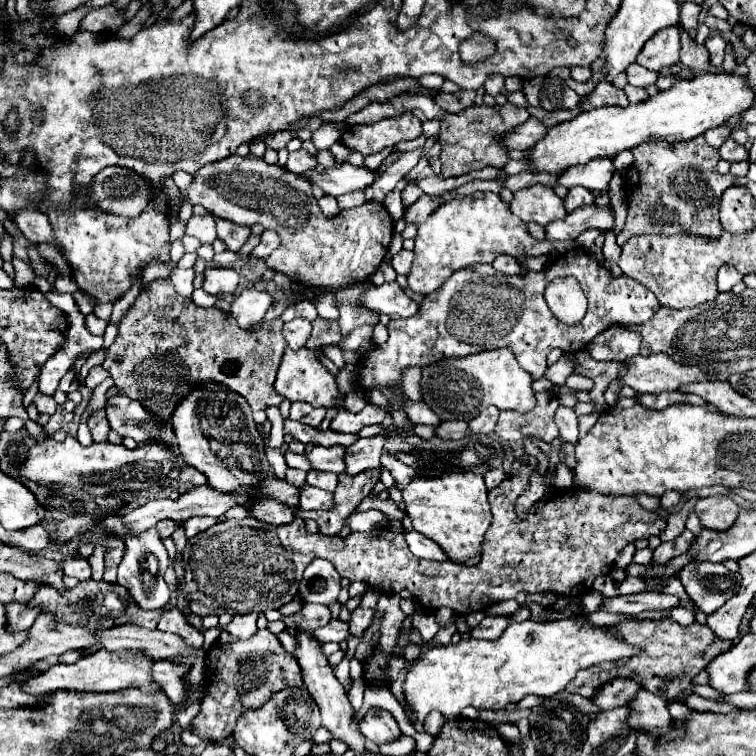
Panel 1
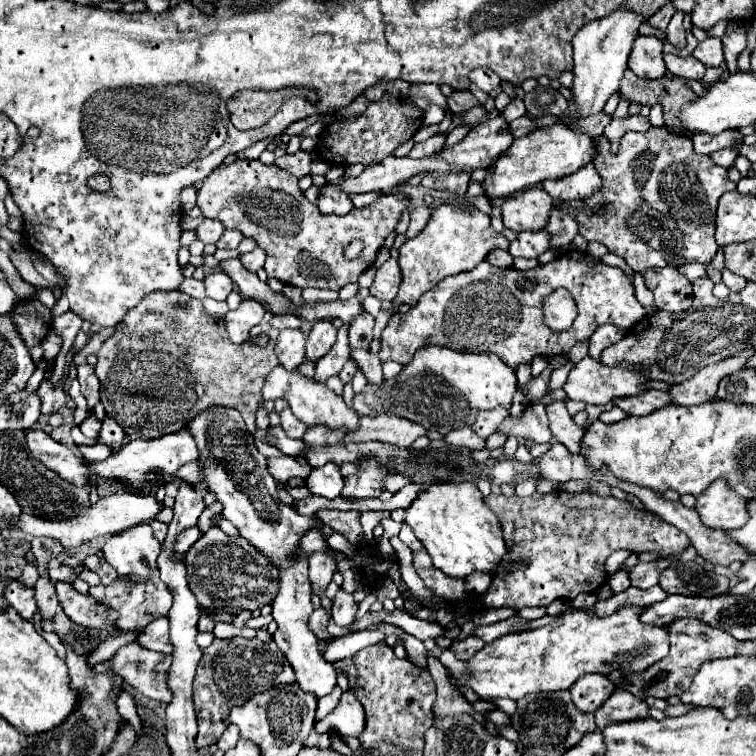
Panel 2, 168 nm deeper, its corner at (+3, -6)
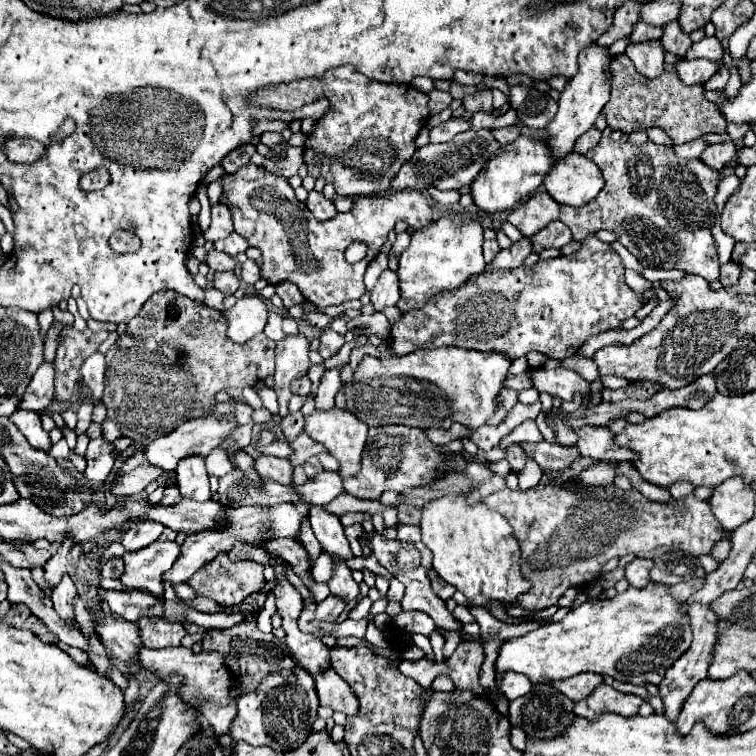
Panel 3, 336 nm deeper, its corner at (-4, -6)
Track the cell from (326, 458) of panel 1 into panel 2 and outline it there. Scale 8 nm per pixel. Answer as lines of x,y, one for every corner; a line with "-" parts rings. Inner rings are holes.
281,456
281,458
267,458
267,472
277,480
287,484
289,478
305,478
309,476
313,468
309,464
299,464
295,458
289,456

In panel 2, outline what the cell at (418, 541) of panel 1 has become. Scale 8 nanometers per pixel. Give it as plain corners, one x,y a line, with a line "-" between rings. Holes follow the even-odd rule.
403,522
403,526
401,526
401,532
399,532
399,540
403,542
403,544
407,544
413,552
417,552
417,550
421,550
421,542
417,540
417,536
413,534
413,530
409,528
409,524
405,524

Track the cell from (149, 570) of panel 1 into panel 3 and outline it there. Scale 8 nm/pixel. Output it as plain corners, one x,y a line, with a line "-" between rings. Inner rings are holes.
140,520
128,526
128,530
124,532
120,544
126,548
126,552
136,552
142,550
146,546
150,546
152,542
158,540
158,536
162,534
164,526
152,520

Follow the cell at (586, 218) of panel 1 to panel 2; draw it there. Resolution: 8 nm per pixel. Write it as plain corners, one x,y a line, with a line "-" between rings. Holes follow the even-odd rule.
545,230
521,232
509,246
509,254
513,258
537,258
547,250
549,250
549,238
545,236

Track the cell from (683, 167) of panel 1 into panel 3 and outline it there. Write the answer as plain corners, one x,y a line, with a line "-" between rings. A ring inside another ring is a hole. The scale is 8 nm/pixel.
602,138
596,148
586,152
586,156
602,170
606,186
586,206
560,206
560,220
570,226
574,240
584,240
588,234
594,234
598,230
610,230
646,268
680,268
688,274
698,274
708,282
720,278
720,262
712,238
712,226
716,222
714,196
720,184
720,170
706,168
706,164
698,158
678,158
672,146
660,146
652,140
636,146
628,140
620,144
612,138

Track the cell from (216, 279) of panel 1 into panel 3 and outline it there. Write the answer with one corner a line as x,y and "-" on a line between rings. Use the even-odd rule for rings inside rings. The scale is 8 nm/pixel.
216,272
212,284
214,284
214,288
218,288
224,296
234,294
234,292
238,290
238,286
240,286
240,282
238,282
238,278
236,278
234,272

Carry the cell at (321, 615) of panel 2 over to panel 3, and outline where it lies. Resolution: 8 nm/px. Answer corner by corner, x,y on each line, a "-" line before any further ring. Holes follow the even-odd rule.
328,596
326,600
318,602
318,608
316,608
316,618
318,620
324,620
324,622
336,622
336,618
344,612
346,604
342,598
338,596

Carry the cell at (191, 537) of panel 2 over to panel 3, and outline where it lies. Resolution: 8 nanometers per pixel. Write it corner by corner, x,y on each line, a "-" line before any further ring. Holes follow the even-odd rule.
154,542
148,548
142,548
140,552
126,552
122,556
124,560
124,574
122,574
122,584
130,586
134,590
150,592
152,596
162,594
162,584
160,576
180,556
180,544
174,542

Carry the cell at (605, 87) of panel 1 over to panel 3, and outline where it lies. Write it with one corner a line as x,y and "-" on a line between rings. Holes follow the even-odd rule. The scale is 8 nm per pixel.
592,126
588,132
584,132
584,134
582,134
582,136
576,140
574,152
580,152
580,154
588,152
588,150
590,150
594,144
598,144
600,136
602,136
602,132
600,132
596,126

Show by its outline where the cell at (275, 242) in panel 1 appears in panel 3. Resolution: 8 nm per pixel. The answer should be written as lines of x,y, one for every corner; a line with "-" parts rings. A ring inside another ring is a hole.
246,260
242,264
242,280
246,284
254,284
256,280
260,280
260,266
256,264
256,260

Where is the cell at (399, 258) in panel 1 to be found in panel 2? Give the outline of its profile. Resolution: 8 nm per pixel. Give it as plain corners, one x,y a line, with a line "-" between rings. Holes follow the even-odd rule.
389,258
381,268
377,268
377,274
373,278
373,284
369,288
371,296
379,300
393,300
401,284
401,270
395,258

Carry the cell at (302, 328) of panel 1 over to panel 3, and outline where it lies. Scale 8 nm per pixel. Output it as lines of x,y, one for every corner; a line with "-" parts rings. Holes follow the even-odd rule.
294,334
286,336
284,340
278,342
276,346
276,394
278,394
278,404
280,404
280,416
288,414
288,400
292,398
290,392
290,382
298,376
304,376
310,368
310,358
308,358
308,338
304,334

